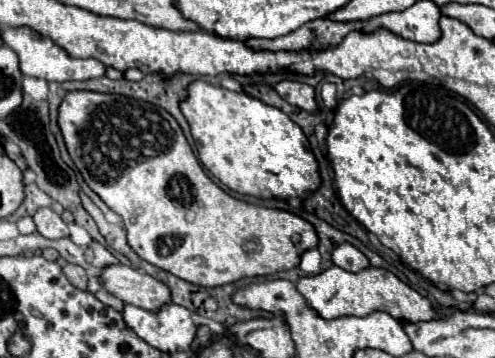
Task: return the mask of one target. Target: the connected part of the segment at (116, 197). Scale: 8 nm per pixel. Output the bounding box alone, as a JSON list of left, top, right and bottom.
[58,91,318,287]

